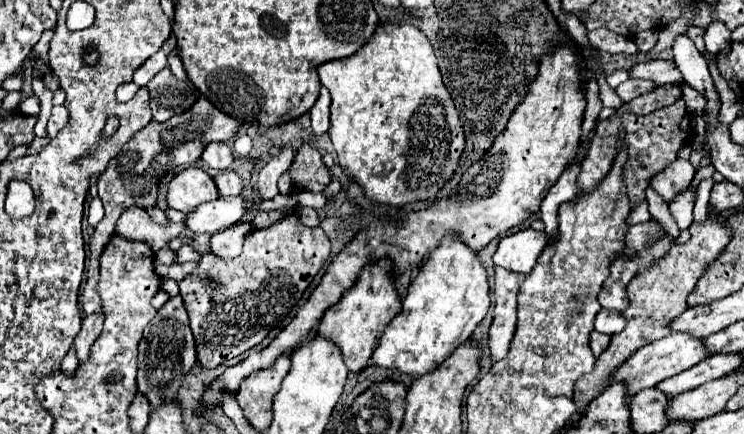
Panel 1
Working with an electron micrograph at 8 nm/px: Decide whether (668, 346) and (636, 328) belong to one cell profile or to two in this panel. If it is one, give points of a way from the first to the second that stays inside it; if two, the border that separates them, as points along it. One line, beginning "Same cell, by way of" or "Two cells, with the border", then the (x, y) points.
Two cells, with the border (614, 382), (615, 371), (624, 362), (627, 362), (635, 354), (635, 351), (651, 344), (654, 340), (666, 337), (672, 331)

